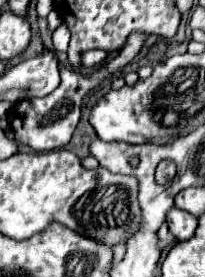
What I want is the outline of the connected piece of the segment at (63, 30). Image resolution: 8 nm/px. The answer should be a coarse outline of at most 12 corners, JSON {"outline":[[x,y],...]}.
{"outline":[[64,22],[54,30],[54,48],[66,50],[70,42]]}

